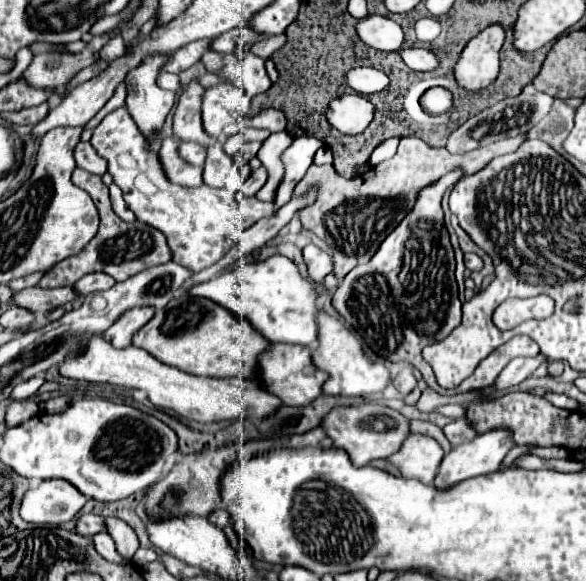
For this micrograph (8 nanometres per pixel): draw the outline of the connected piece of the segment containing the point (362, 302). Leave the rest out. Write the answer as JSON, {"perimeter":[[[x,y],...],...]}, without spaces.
{"perimeter":[[[452,170],[432,186],[420,190],[414,208],[380,244],[368,264],[350,270],[334,292],[332,306],[366,340],[366,344],[390,362],[410,362],[416,366],[428,388],[448,394],[436,384],[432,368],[422,360],[422,348],[446,336],[446,320],[460,320],[458,286],[454,278],[454,250],[444,226],[442,196],[464,178],[462,170]]]}

